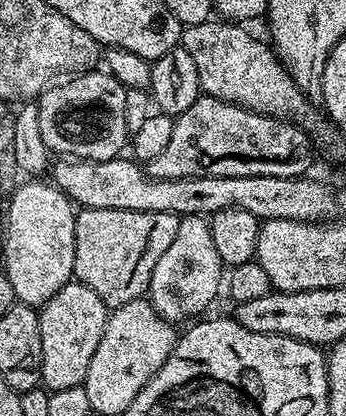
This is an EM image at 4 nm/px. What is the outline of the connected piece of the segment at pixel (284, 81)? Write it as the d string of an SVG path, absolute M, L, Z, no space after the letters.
M208 18L200 24L184 27L181 47L193 54L200 93L251 112L260 112L263 116L290 117L292 121L303 122L313 112L307 97L275 55L274 47L267 42L262 44L243 28L246 27L242 23L228 22L223 18Z

